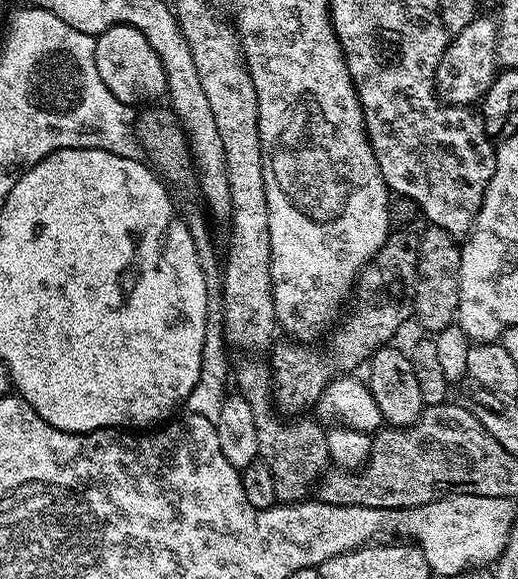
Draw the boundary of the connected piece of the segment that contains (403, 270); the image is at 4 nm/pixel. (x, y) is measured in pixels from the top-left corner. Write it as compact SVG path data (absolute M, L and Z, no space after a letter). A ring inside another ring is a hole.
M393 229L385 238L385 244L375 253L372 263L363 268L355 284L355 298L348 308L349 316L341 328L332 332L333 355L324 355L317 345L305 341L278 341L267 355L273 373L273 405L285 417L301 417L319 401L323 389L335 377L337 363L341 369L357 367L366 362L408 319L414 318L415 285L417 284L417 251L421 237L413 229ZM357 295L357 300L356 299ZM270 354L270 355L269 355ZM337 358L337 359L336 359Z

